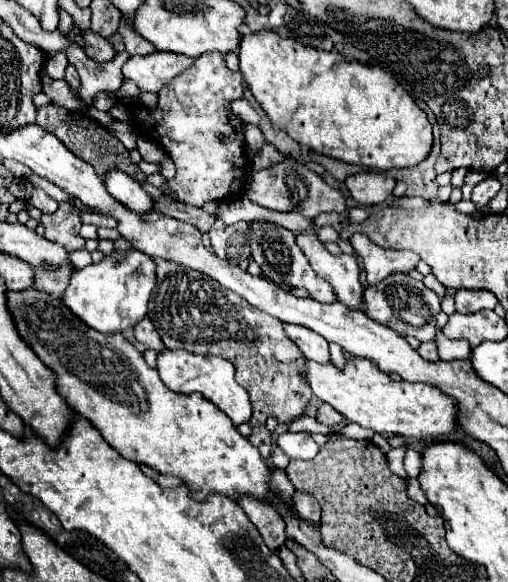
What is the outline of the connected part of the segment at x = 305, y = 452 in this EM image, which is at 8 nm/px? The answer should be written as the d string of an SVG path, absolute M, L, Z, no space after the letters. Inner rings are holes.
M282 433L278 437L278 447L290 457L290 459L314 459L318 453L318 445L312 439L310 433Z

